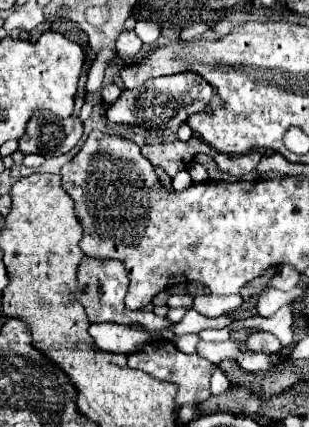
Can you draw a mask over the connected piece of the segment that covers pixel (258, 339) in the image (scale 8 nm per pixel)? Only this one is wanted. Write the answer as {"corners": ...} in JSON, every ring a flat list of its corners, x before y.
{"corners":[[266,331,250,333,246,345,252,351,264,351,264,353,278,353,282,349,280,339,276,335,272,335,272,333,266,333]]}

